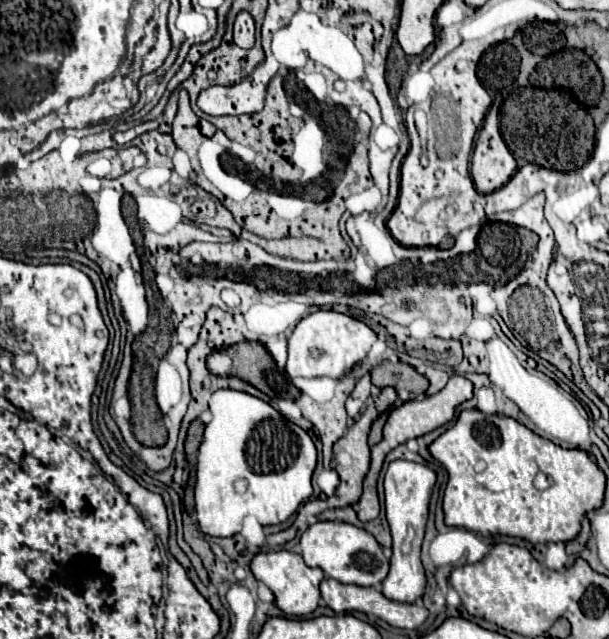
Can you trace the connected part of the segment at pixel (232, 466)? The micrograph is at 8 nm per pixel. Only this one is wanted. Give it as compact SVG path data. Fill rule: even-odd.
M230 388L218 390L210 398L212 420L204 428L204 438L197 457L196 484L194 487L195 511L200 530L208 536L234 536L242 530L246 516L256 516L262 526L280 524L288 520L300 504L312 496L312 472L316 468L316 446L312 438L296 424L286 420L268 402L254 398L246 392L234 392ZM246 478L248 488L244 494L234 490L234 480Z

